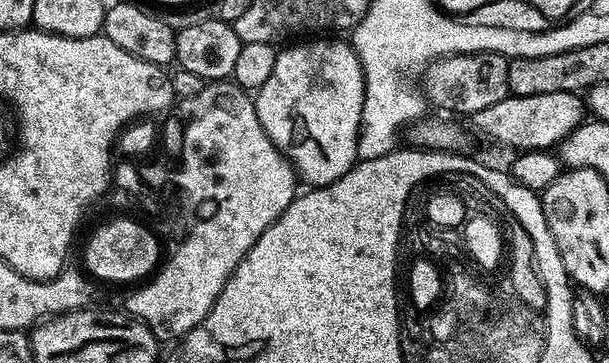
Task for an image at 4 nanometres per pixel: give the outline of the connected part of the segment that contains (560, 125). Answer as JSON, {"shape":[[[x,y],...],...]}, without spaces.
{"shape":[[[574,92],[507,95],[501,102],[474,113],[473,120],[483,132],[488,132],[503,144],[512,144],[515,150],[549,150],[564,140],[577,125],[584,123],[585,100]]]}

